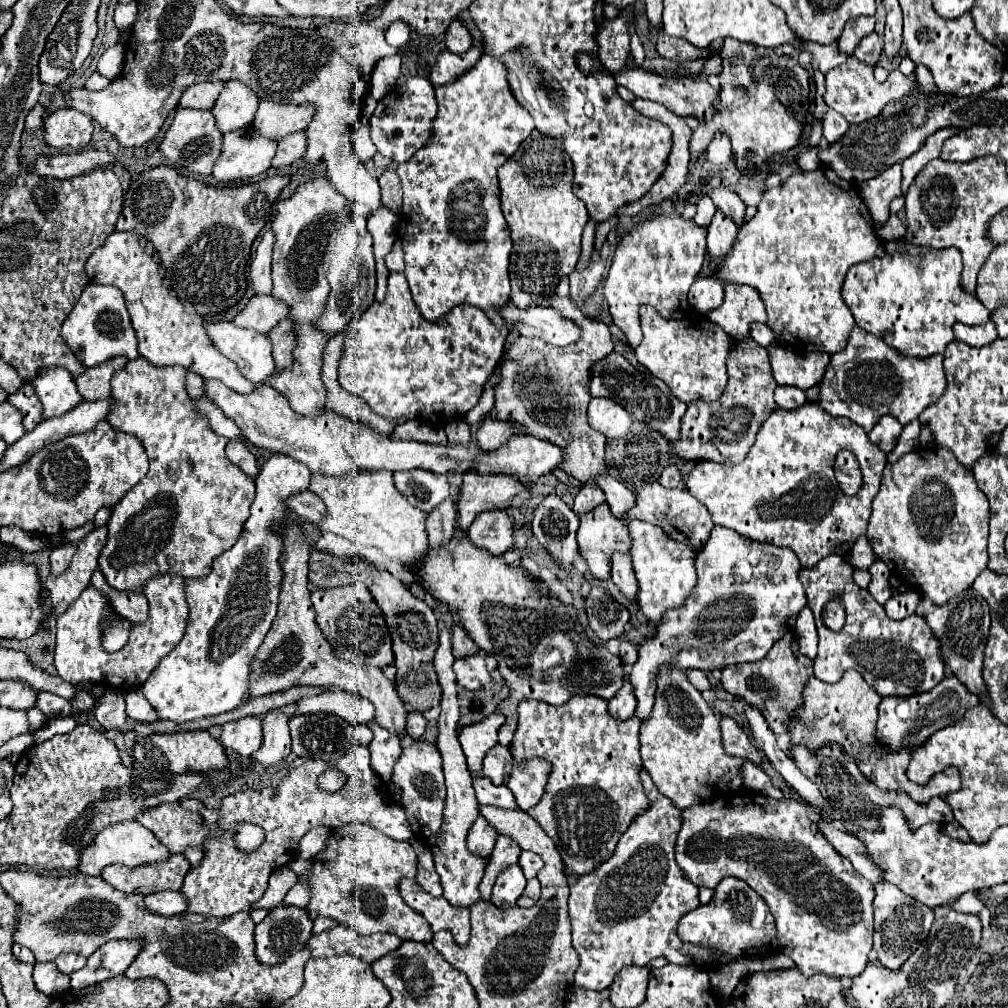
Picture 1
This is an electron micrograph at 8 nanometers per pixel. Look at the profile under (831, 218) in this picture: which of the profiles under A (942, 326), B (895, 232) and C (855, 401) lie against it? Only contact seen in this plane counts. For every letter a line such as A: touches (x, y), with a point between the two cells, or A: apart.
A: touches (844, 281)
B: touches (878, 235)
C: touches (847, 341)

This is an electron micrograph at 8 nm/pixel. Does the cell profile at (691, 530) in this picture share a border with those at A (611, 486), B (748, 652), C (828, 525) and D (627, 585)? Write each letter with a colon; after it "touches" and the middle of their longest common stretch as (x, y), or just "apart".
A: touches (633, 506)
B: touches (707, 539)
C: touches (701, 503)
D: apart

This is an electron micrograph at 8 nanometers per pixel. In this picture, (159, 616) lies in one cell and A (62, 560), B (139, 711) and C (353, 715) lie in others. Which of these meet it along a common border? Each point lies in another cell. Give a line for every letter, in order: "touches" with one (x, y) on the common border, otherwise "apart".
A: apart
B: touches (131, 688)
C: apart

